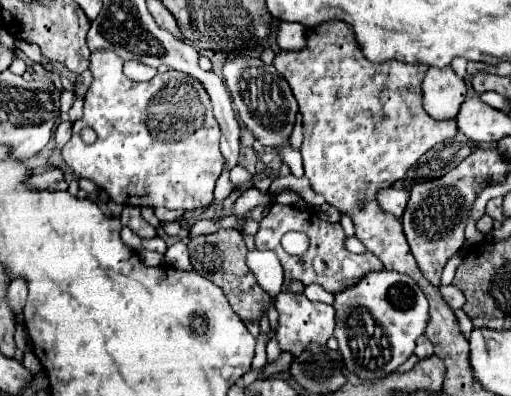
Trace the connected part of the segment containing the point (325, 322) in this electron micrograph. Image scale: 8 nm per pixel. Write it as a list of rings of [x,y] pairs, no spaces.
[[[281,292],[281,294],[277,296],[275,308],[277,308],[277,312],[279,312],[279,330],[277,330],[279,346],[281,346],[281,350],[291,352],[293,356],[297,356],[299,352],[303,352],[303,348],[305,348],[309,342],[325,344],[325,342],[333,336],[335,310],[333,310],[333,306],[329,306],[329,304],[311,302],[311,300],[307,300],[305,294]]]

